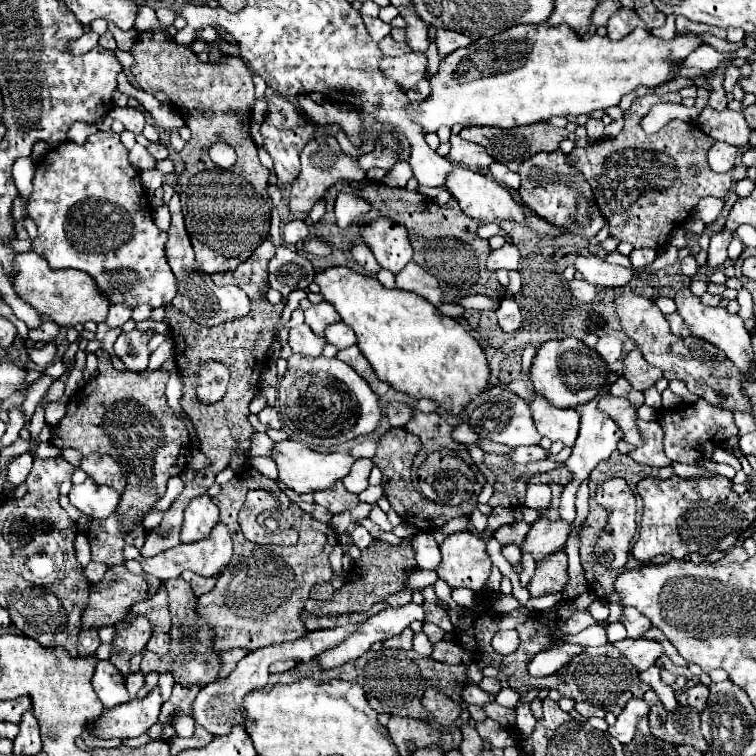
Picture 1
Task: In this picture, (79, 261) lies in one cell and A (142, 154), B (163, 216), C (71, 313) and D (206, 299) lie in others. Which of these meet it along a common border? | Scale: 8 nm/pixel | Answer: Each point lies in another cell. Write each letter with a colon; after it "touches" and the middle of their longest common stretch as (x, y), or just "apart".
A: touches (131, 163)
B: touches (155, 222)
C: touches (74, 269)
D: touches (170, 267)

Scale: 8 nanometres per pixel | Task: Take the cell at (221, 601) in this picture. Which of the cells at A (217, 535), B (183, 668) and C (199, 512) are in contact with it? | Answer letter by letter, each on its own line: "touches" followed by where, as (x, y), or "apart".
A: touches (231, 537)
B: touches (206, 626)
C: touches (217, 508)

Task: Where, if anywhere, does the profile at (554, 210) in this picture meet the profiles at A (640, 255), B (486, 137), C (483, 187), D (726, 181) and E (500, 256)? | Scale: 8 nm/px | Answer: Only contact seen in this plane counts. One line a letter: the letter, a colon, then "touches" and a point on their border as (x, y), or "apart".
A: apart
B: touches (535, 154)
C: touches (543, 218)
D: touches (590, 187)
E: apart

